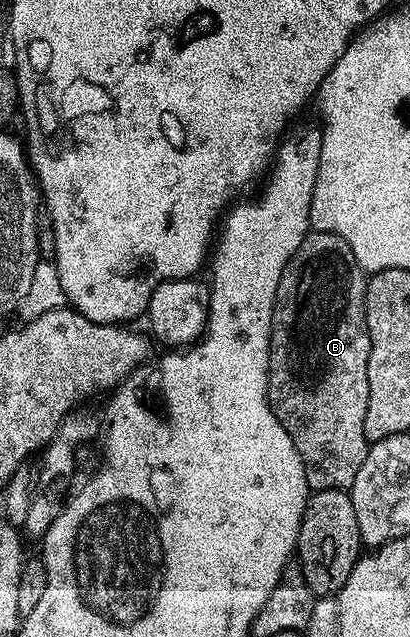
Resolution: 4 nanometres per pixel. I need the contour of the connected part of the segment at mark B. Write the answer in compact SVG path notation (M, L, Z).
M310 230L285 267L285 271L281 275L281 284L277 287L277 302L273 309L273 328L269 342L269 408L275 413L275 417L283 425L283 429L287 429L287 433L303 461L305 476L313 491L326 491L327 489L343 491L352 487L355 473L359 473L359 465L363 465L371 446L369 440L365 438L363 429L363 421L367 417L367 397L369 396L367 361L371 357L371 337L369 336L369 326L365 320L366 282L366 272L362 271L360 265L355 261L347 241L343 241L341 235Z

